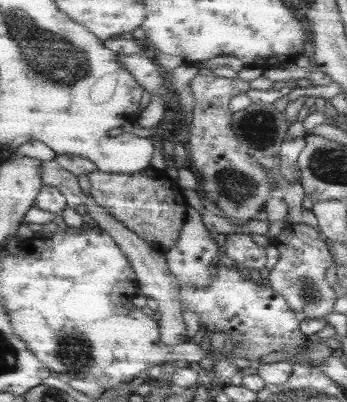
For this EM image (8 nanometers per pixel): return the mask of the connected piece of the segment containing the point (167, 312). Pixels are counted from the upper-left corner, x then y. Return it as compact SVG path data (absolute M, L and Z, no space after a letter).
M45 162L43 164L43 184L45 186L55 186L63 192L63 196L67 196L67 204L71 208L77 208L77 206L85 206L87 208L87 214L97 222L99 228L103 228L107 234L111 234L119 246L123 248L123 252L127 254L127 258L131 260L135 272L137 272L137 278L139 278L139 284L141 284L141 296L145 298L153 298L157 300L159 304L159 312L161 312L161 338L167 346L177 346L177 344L187 344L191 338L187 334L187 326L183 322L183 312L185 312L185 304L183 304L183 286L179 282L177 276L171 274L171 268L169 268L169 262L167 262L167 256L157 252L153 248L151 242L147 242L145 238L141 238L137 232L133 232L129 226L125 226L123 222L119 222L105 206L101 206L91 194L85 194L79 186L79 178L67 170L61 168L59 162Z

